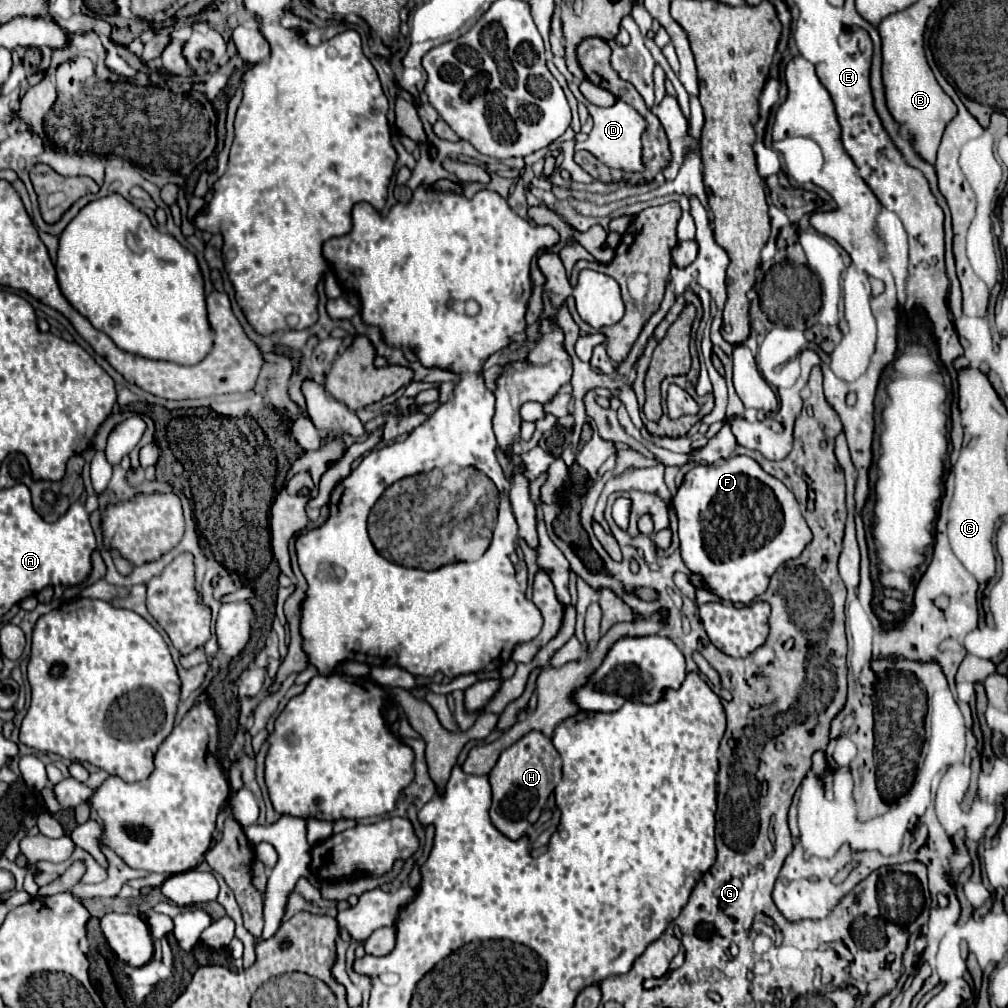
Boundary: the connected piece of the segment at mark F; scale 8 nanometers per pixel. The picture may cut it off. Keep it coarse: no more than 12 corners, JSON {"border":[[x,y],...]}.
{"border":[[749,456],[689,470],[681,558],[735,604],[813,538]]}

